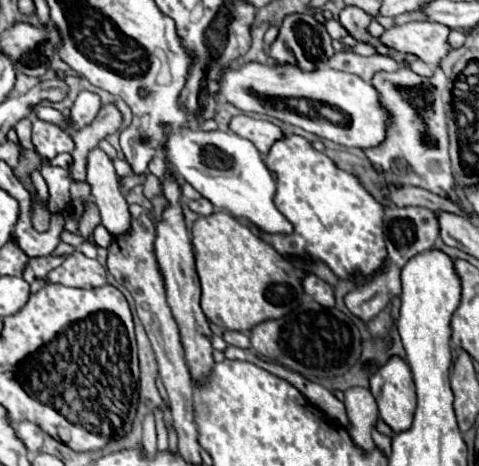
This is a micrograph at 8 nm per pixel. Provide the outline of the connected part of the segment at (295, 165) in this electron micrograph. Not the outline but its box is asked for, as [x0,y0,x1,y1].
[251,135,387,279]

